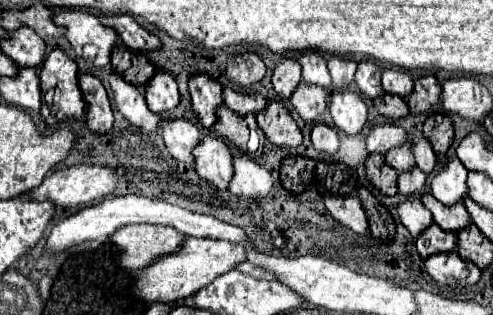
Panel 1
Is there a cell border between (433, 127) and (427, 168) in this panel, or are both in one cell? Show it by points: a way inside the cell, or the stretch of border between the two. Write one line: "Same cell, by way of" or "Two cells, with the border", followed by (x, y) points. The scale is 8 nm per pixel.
Two cells, with the border (421, 135), (423, 137), (426, 137), (430, 141), (430, 144), (432, 145), (435, 155), (437, 156), (437, 159), (439, 161)

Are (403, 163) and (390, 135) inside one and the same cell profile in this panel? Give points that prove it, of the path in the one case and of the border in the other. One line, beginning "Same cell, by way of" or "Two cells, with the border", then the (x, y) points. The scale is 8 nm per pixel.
Two cells, with the border (385, 155), (390, 150), (393, 150), (398, 146), (402, 146), (402, 144), (413, 142)

